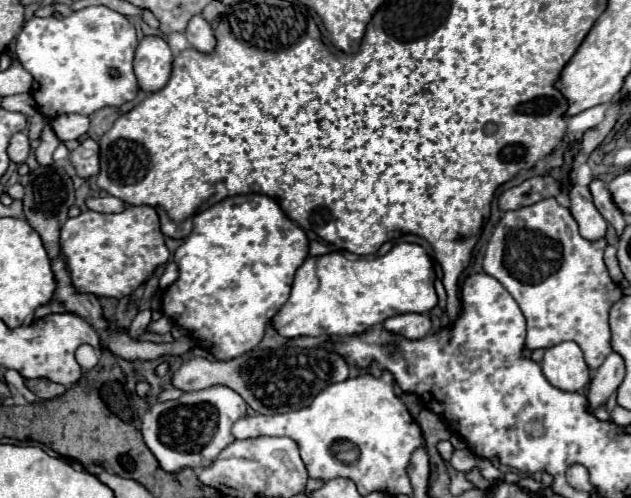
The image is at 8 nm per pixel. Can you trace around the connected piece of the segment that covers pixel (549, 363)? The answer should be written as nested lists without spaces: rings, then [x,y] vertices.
[[[561,342],[547,348],[541,370],[555,388],[565,392],[579,392],[589,384],[589,368],[575,342]]]

